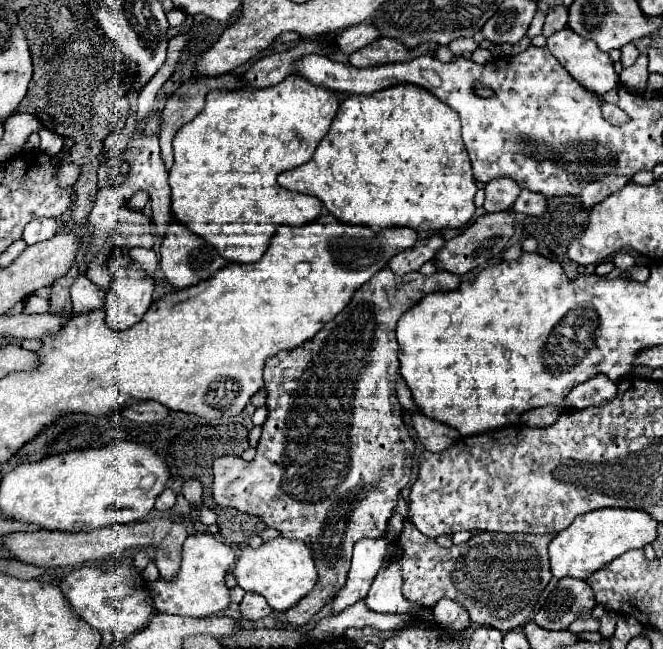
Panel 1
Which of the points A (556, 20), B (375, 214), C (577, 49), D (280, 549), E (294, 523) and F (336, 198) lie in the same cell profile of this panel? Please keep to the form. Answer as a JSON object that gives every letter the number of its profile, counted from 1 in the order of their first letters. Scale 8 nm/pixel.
{"A":1,"B":2,"C":3,"D":4,"E":5,"F":2}

